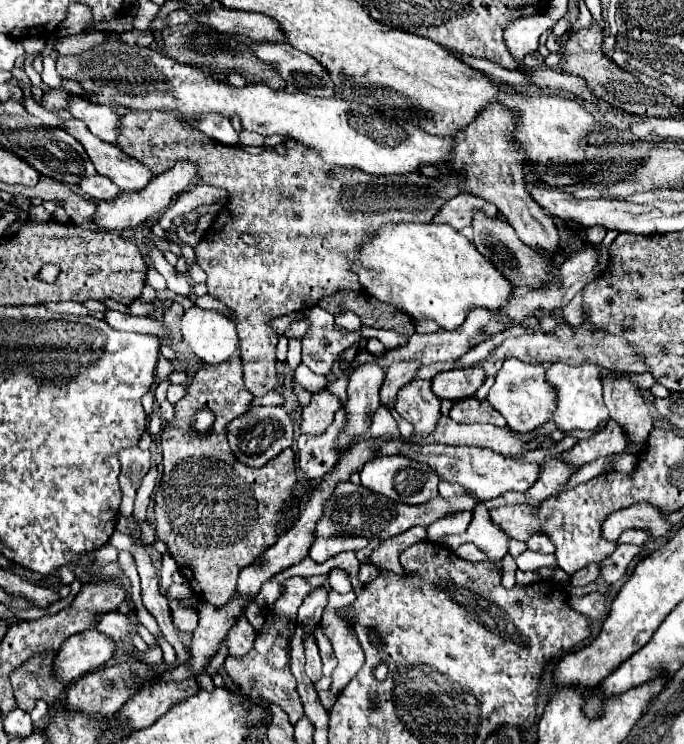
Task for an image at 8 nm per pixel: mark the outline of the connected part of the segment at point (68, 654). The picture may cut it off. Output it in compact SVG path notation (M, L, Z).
M92 628L70 636L62 644L60 654L54 660L54 670L56 676L60 676L60 680L74 682L86 672L100 668L114 654L116 654L116 642L110 636Z

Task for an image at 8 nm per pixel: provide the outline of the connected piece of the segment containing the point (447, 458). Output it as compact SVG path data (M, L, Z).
M388 440L382 442L382 446L376 450L376 456L392 456L400 454L418 462L426 462L430 468L438 472L442 480L458 482L472 494L476 494L480 500L498 498L504 492L526 492L538 478L540 478L540 464L536 462L524 462L514 460L510 456L496 454L488 448L476 448L476 446L442 446L442 444L426 444L424 450L412 450L412 444L404 440Z

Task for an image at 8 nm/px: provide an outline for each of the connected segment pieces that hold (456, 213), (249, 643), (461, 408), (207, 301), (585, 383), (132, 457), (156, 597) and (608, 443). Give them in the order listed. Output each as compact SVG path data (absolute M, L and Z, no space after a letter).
M458 194L454 198L450 198L432 218L438 224L450 224L454 230L462 230L464 226L470 224L470 212L474 208L486 208L486 212L490 212L490 216L496 216L496 208L494 204L488 204L486 200L472 196L472 194Z
M228 634L226 642L230 648L230 656L244 656L252 650L256 634Z
M466 398L452 406L450 418L458 424L489 423L496 426L506 426L506 420L500 412L496 412L487 399Z
M206 294L206 296L200 296L200 298L196 298L194 300L196 302L196 306L200 306L200 308L206 308L206 310L218 310L218 312L222 312L222 314L230 314L230 312L226 312L226 306L220 302L220 300L216 300L216 298L212 298L210 294Z
M556 362L548 368L546 380L556 388L558 400L556 400L556 410L554 410L554 422L558 424L560 430L596 430L598 422L608 416L604 400L602 400L602 384L598 376L598 364L580 364L580 366L570 366L564 362Z
M126 448L122 452L122 472L120 472L120 488L122 488L120 514L122 516L132 516L136 490L140 488L140 482L146 476L148 468L150 468L150 452L144 452L140 448Z
M140 532L132 534L134 540L134 548L132 548L132 556L134 562L138 566L138 574L142 580L142 604L148 608L148 612L158 620L160 630L164 634L164 638L172 644L172 648L176 650L178 656L178 664L184 664L190 660L190 650L188 646L184 646L182 638L180 638L180 630L172 624L172 616L170 616L170 606L166 596L160 592L158 586L158 574L156 574L156 566L148 554L148 550L140 544Z
M610 420L608 426L602 432L596 432L590 438L580 440L568 452L562 452L562 458L580 468L586 462L592 462L600 456L610 456L610 454L624 452L626 444L628 444L628 436L626 436L624 428L616 420Z

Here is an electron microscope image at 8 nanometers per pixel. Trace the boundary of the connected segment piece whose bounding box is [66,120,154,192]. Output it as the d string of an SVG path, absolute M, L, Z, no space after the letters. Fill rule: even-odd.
M82 120L66 122L66 130L86 148L94 168L100 174L110 176L112 182L118 184L120 190L124 192L142 190L154 178L154 174L142 162L124 154L118 146L112 146L100 140L98 136L94 136Z

